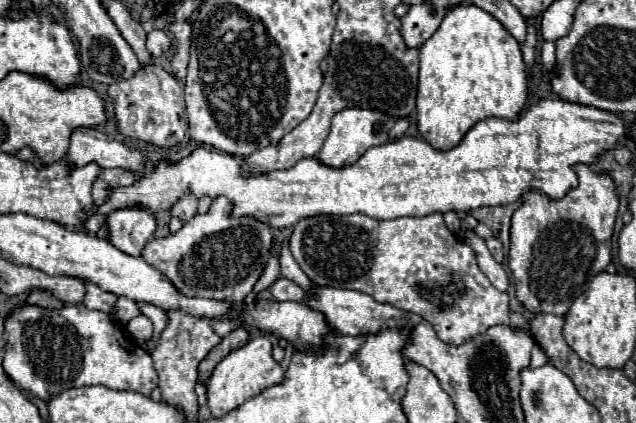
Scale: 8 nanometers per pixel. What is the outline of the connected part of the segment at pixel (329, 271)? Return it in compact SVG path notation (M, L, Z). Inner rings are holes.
M351 214L351 216L311 216L301 220L293 226L293 234L289 238L289 250L303 272L317 284L329 288L343 288L343 290L357 290L363 294L373 296L377 302L385 302L397 306L407 312L415 312L427 322L433 324L437 336L445 344L463 344L473 336L489 330L495 324L509 322L509 296L507 292L499 292L489 278L479 270L473 248L462 242L457 234L451 232L445 222L443 214L429 214L423 218L395 218L395 220L371 220L365 214ZM455 284L459 292L445 294L443 288ZM421 288L433 296L441 298L443 306L435 304L433 300L425 300Z

